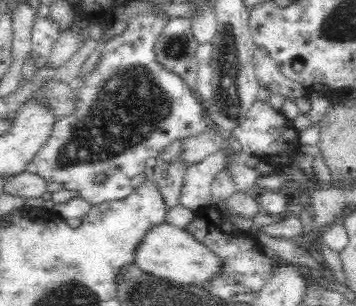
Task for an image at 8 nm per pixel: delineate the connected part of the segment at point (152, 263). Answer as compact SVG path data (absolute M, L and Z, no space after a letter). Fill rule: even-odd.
M162 222L154 226L136 249L136 263L142 271L168 280L174 284L203 287L206 282L217 278L223 272L222 260L206 248L186 230Z

